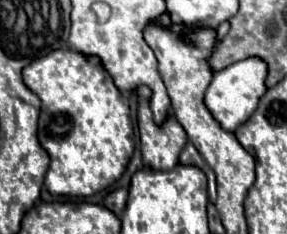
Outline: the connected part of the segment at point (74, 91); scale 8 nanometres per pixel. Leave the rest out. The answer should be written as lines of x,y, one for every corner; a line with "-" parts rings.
53,50
23,68
23,82
41,98
39,142
51,158
51,168
45,176
47,190
53,196
91,196
113,184
133,156
133,124
129,118
129,106
103,62
97,56
87,56
75,50

